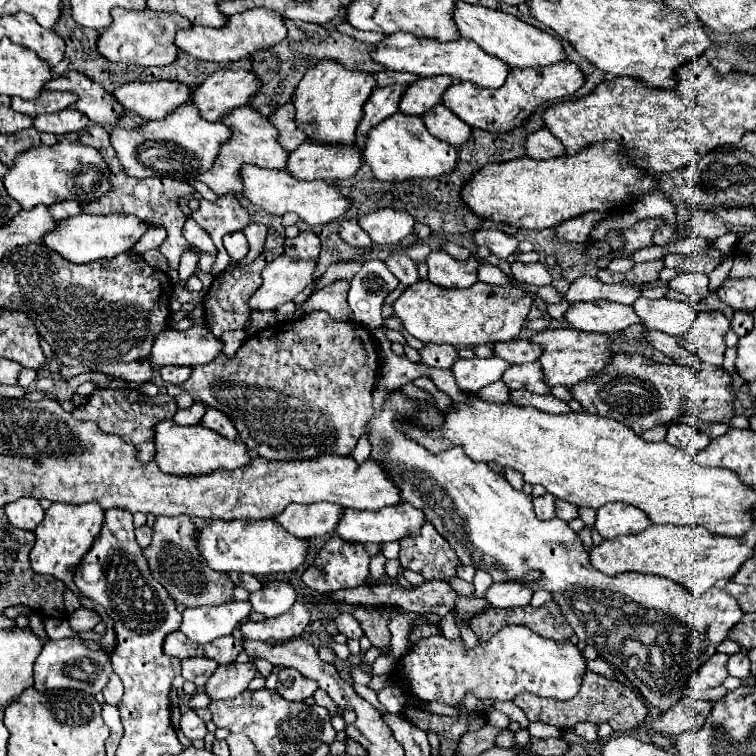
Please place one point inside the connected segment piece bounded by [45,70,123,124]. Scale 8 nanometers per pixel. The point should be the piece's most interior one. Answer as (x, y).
(93, 100)

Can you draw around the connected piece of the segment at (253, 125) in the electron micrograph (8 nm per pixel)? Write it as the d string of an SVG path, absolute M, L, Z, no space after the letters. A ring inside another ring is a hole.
M251 106L235 108L235 112L229 112L229 116L223 116L221 122L227 124L227 128L231 128L231 140L227 140L227 144L219 148L219 156L215 158L215 164L211 166L211 170L199 176L201 182L205 182L209 188L217 192L217 196L223 196L227 192L241 194L243 184L239 178L239 170L243 164L255 164L261 168L275 168L275 170L283 170L287 166L287 152L277 142L275 126L259 112L251 110Z

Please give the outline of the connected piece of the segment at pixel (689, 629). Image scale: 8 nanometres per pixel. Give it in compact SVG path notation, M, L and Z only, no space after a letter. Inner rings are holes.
M395 390L385 402L385 410L381 412L381 416L371 418L367 424L369 440L373 444L371 458L381 462L395 484L399 484L401 498L423 510L427 520L453 546L459 560L463 564L485 570L487 574L491 574L493 582L523 580L527 572L543 572L543 580L539 580L539 584L535 584L535 588L531 590L535 592L543 588L553 594L555 604L559 604L563 616L567 616L567 622L575 630L575 636L587 646L593 646L603 660L621 670L627 680L641 692L641 696L659 712L667 712L667 708L675 706L683 698L687 676L691 676L695 668L699 668L707 658L715 654L717 644L725 640L729 628L733 628L741 620L743 612L737 600L715 586L701 596L691 596L687 588L675 584L673 580L663 580L661 576L643 576L639 572L621 572L619 576L601 574L589 562L589 548L581 542L579 534L567 526L567 522L559 518L551 518L545 522L537 520L531 498L525 492L515 490L487 464L471 462L463 448L451 448L447 452L431 454L417 442L409 440L403 434L401 426L393 426L395 416L417 416L417 404L399 390Z

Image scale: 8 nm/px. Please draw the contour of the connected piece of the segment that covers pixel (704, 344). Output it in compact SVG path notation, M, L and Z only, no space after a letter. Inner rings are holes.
M707 310L707 312L699 312L693 328L687 334L675 338L679 346L697 354L703 362L721 368L723 352L725 352L723 338L727 330L729 330L729 318L725 318L721 312Z

